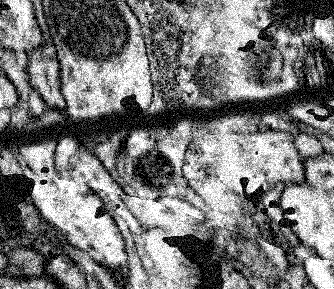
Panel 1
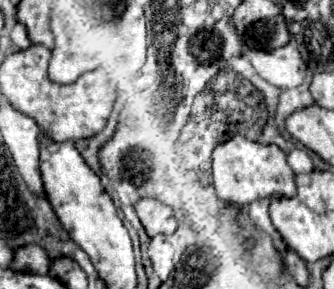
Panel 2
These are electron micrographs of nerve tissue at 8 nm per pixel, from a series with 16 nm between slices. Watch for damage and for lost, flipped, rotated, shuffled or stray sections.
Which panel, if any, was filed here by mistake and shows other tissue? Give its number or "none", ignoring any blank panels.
none

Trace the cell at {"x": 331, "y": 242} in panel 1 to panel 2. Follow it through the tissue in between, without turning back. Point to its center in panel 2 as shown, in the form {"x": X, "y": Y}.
{"x": 319, "y": 220}

